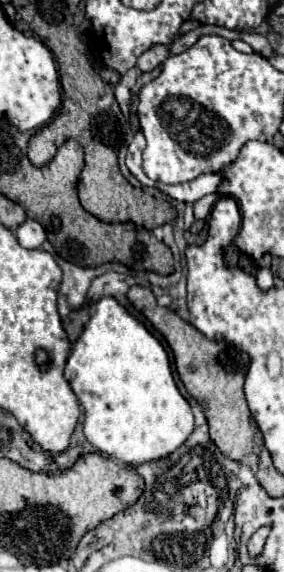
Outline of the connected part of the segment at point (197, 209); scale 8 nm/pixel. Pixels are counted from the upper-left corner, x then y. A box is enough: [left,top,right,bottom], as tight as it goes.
[194,193,218,219]

